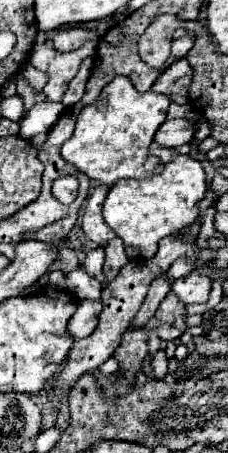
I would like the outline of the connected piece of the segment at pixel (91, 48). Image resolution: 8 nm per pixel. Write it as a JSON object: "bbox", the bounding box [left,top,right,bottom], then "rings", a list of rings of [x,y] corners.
{"bbox":[30,42,98,102],"rings":[[[86,42],[82,48],[74,52],[58,52],[52,46],[36,46],[30,54],[30,62],[34,68],[42,70],[48,76],[48,84],[44,86],[44,94],[52,102],[60,102],[62,94],[68,86],[68,82],[76,76],[80,62],[86,56],[92,56],[96,52],[98,42]]]}

